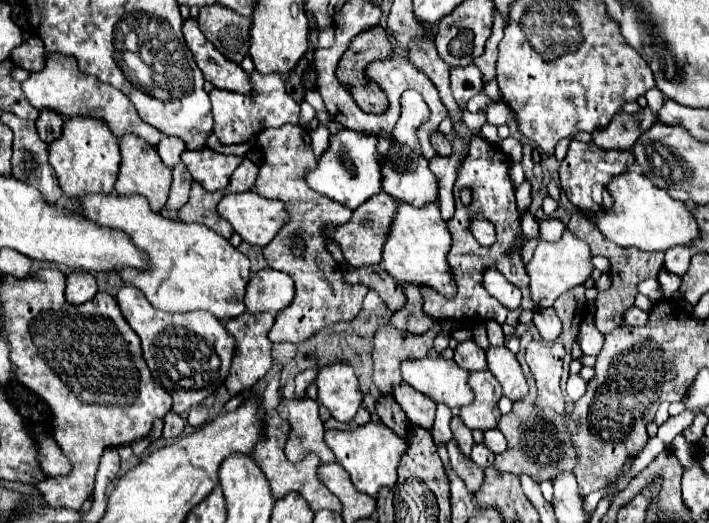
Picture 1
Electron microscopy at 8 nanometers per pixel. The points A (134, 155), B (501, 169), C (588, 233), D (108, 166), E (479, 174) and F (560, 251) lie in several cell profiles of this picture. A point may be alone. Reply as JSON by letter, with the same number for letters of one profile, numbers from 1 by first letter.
{"A":1,"B":2,"C":3,"D":4,"E":2,"F":5}

